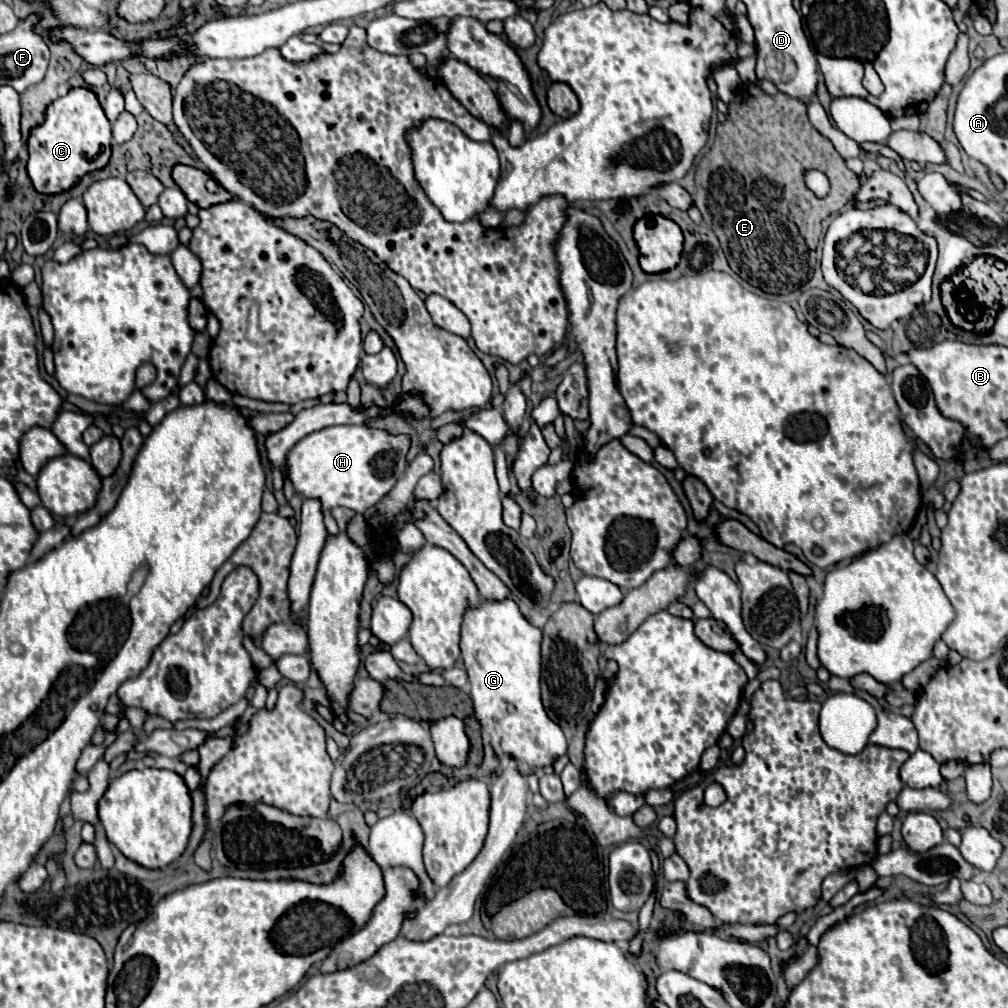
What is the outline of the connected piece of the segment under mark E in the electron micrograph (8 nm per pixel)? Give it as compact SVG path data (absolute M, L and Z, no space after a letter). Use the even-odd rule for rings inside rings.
M742 87L736 99L728 105L730 113L726 123L716 129L716 141L710 153L704 157L706 167L696 169L696 207L702 213L704 223L716 233L720 245L726 253L728 265L750 285L762 289L764 293L786 295L800 289L814 275L816 267L816 245L822 231L822 219L834 211L840 211L850 203L860 191L860 179L852 173L844 159L836 153L828 137L824 137L806 115L806 103L788 97L786 93L766 95L756 87L756 95ZM808 169L822 171L830 181L830 191L826 197L816 197L804 185L804 173Z

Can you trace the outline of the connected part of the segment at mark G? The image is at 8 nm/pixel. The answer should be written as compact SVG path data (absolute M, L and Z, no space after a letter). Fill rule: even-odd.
M512 599L494 601L494 603L484 601L480 607L468 609L464 615L460 649L470 679L474 717L478 719L480 727L488 731L490 745L496 757L508 755L520 763L526 763L528 767L538 767L538 769L552 765L568 749L560 725L546 715L540 699L540 641L542 641L542 631L530 625L522 617L518 605Z

